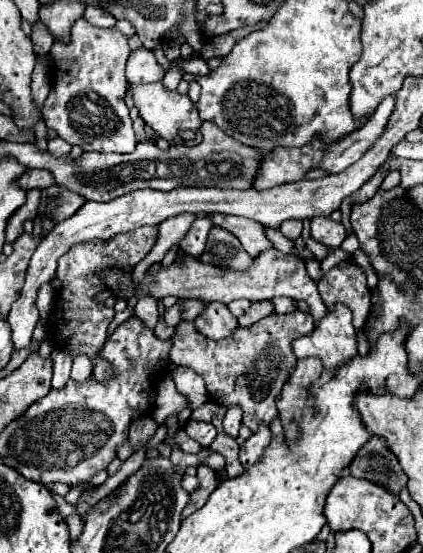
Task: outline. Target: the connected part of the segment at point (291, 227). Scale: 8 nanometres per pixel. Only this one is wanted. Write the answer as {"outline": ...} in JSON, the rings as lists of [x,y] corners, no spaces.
{"outline":[[[287,220],[287,222],[281,224],[279,230],[283,232],[285,238],[289,238],[289,240],[297,240],[297,238],[301,236],[301,228],[303,228],[303,222],[301,222],[301,220]]]}

